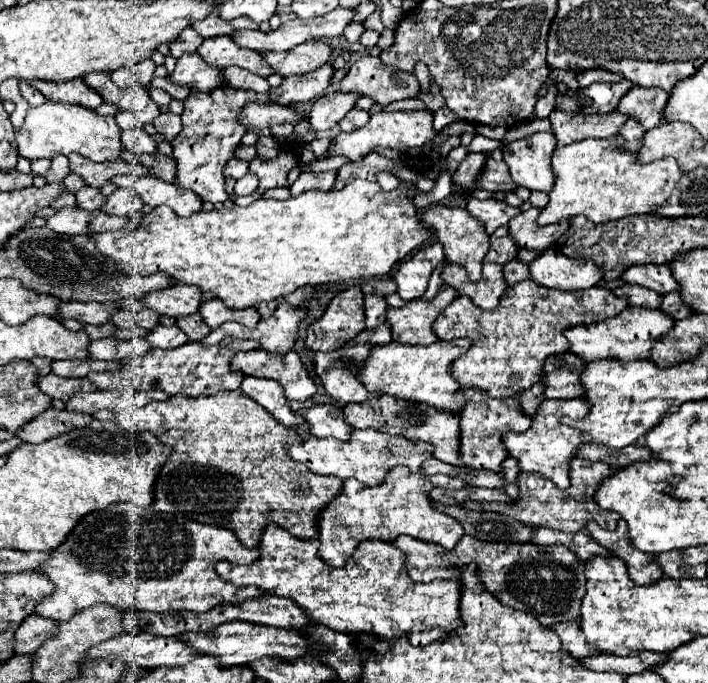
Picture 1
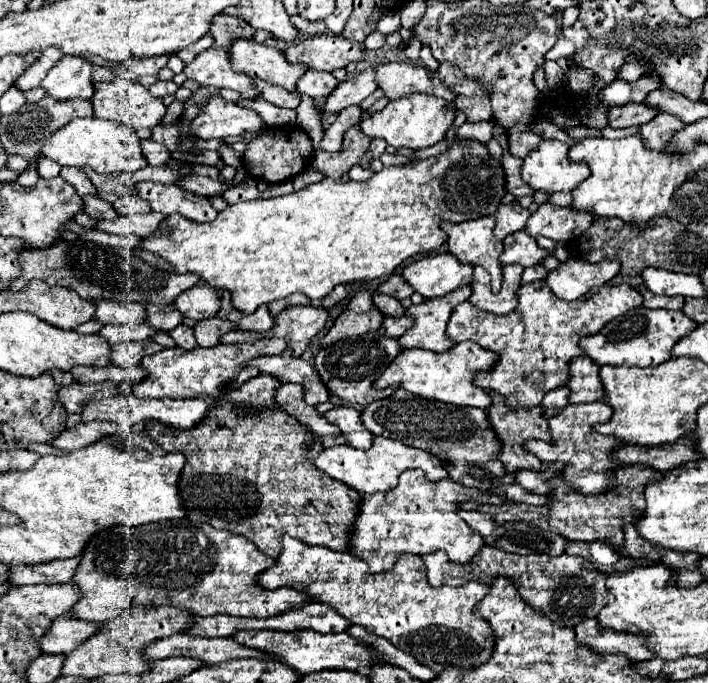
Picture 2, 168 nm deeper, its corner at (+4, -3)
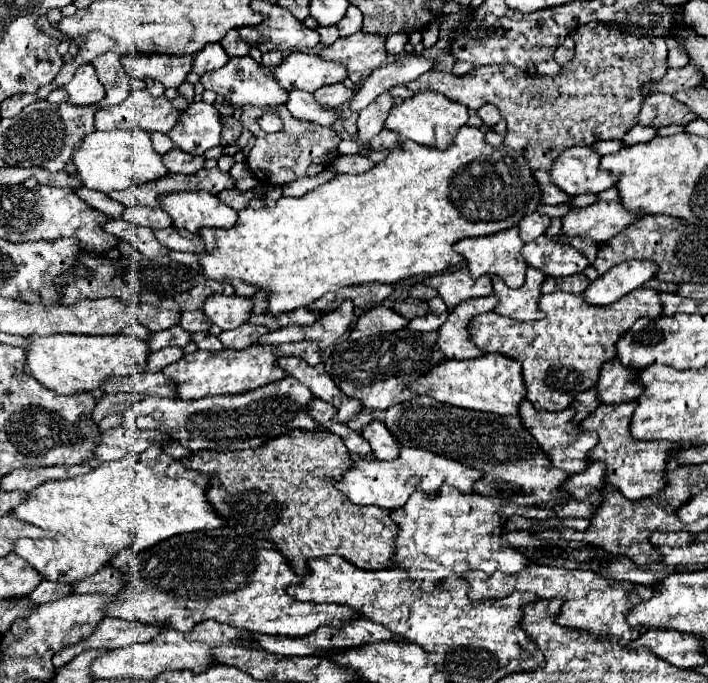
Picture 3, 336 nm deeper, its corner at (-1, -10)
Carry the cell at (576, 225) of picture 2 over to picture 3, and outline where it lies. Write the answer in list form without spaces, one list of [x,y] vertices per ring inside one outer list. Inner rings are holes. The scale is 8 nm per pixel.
[[[599,201],[585,209],[573,209],[563,217],[563,233],[571,237],[589,237],[597,243],[605,243],[625,227],[641,219],[643,215],[629,215],[629,211],[619,201]]]

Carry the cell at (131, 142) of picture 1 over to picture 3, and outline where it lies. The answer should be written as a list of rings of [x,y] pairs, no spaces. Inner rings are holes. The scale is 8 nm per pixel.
[[[171,149],[167,155],[163,155],[163,163],[171,173],[183,173],[183,175],[191,175],[199,169],[203,169],[205,165],[205,157],[203,155],[189,155],[183,153],[179,149]]]

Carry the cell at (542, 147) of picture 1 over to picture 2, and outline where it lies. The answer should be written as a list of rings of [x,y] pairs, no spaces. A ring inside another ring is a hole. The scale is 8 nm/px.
[[[542,140],[542,144],[522,160],[520,176],[532,190],[554,194],[570,192],[590,176],[590,170],[582,162],[576,164],[568,160],[568,144]]]

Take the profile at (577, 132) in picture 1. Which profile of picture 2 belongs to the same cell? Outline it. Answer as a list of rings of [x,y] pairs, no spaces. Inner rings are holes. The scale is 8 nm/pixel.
[[[630,102],[630,104],[624,104],[624,106],[610,108],[608,126],[612,126],[612,128],[630,128],[630,126],[650,122],[656,114],[658,114],[658,110],[648,108],[646,104]]]

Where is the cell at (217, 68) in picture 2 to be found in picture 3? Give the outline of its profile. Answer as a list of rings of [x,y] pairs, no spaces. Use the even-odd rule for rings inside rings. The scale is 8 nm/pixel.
[[[249,55],[229,59],[229,63],[225,67],[221,67],[219,71],[205,73],[201,77],[201,85],[205,89],[211,89],[217,95],[233,101],[235,107],[243,107],[243,105],[275,107],[275,105],[285,105],[287,103],[287,91],[283,87],[279,87],[279,83],[275,83],[275,79],[271,79],[269,75],[263,75],[263,67],[259,63],[255,63]]]

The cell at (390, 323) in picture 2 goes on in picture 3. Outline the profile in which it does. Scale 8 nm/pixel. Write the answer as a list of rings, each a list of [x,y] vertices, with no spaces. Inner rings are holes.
[[[429,313],[429,315],[423,315],[423,317],[413,319],[407,329],[409,331],[421,331],[421,333],[425,333],[425,331],[437,331],[445,323],[445,319],[447,319],[447,313],[443,313],[443,315]]]

